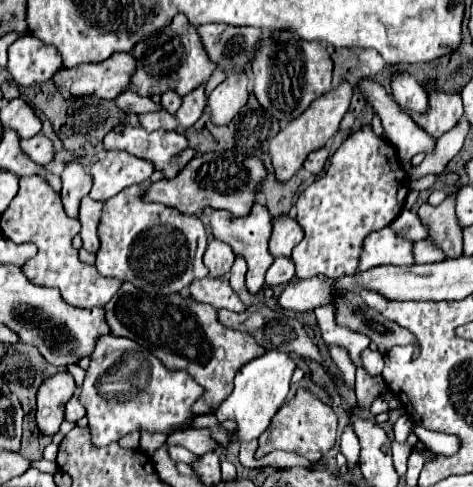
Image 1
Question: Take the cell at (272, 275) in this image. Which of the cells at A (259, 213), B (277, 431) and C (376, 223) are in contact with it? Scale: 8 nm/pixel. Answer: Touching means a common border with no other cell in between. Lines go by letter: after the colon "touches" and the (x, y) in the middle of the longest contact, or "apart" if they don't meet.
A: touches (267, 270)
B: apart
C: touches (294, 265)

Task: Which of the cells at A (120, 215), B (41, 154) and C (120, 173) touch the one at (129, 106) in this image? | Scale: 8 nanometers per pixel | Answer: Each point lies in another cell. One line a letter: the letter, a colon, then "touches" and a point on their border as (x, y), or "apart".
A: apart
B: apart
C: apart

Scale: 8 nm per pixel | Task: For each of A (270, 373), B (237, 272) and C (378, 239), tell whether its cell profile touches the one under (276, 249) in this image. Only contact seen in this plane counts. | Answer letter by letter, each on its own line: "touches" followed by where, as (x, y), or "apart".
A: apart
B: apart
C: apart

